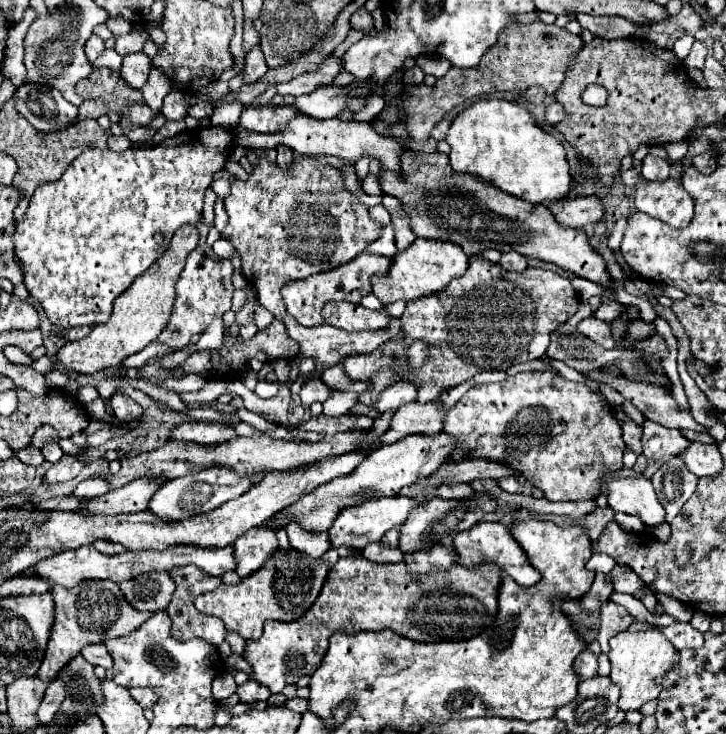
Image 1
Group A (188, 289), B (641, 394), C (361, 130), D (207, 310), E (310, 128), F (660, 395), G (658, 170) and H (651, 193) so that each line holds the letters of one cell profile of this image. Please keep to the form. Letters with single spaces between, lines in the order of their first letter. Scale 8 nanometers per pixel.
A D
B F
C E
G
H

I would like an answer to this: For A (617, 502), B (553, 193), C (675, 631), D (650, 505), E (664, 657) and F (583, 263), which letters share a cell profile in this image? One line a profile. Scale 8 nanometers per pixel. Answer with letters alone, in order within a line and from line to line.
A D
B
C
E
F

